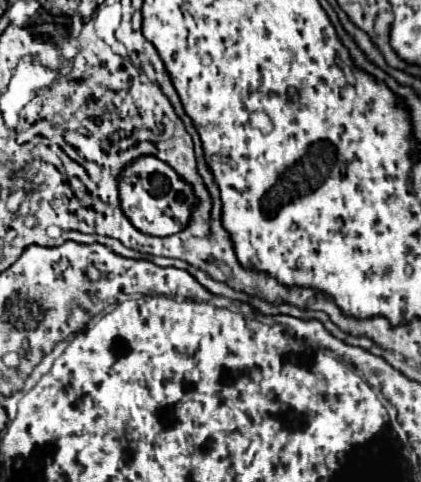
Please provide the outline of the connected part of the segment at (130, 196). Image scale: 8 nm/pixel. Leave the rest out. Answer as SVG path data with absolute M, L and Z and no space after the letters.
M142 155L128 163L118 177L120 207L128 221L146 235L166 237L182 231L190 221L190 209L196 203L192 187L178 173L154 155Z

